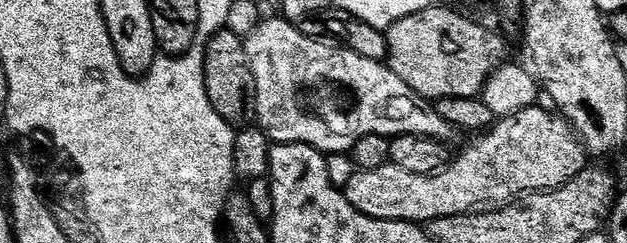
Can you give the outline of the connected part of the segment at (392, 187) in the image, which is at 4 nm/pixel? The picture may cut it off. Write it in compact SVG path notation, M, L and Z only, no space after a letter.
M537 106L497 119L457 160L449 159L441 172L410 174L391 162L378 170L357 170L342 190L344 197L354 210L370 218L427 226L438 218L464 216L489 205L503 206L525 194L561 188L583 170L590 157L568 121L549 112Z

